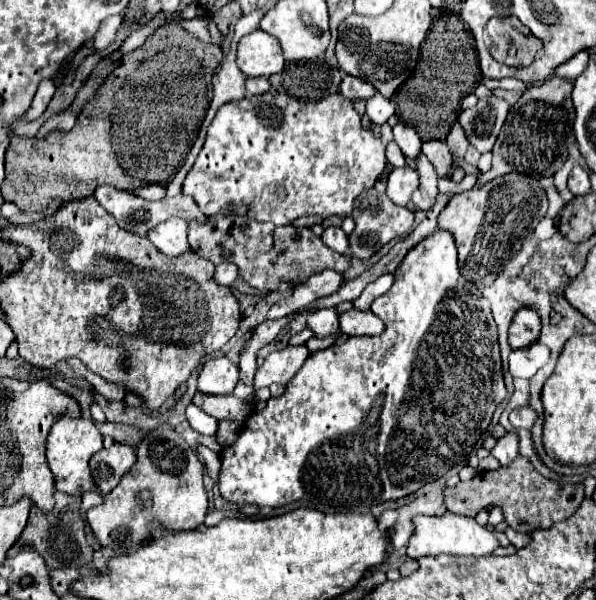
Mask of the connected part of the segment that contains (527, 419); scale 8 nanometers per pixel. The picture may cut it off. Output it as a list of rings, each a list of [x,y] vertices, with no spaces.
[[[524,406],[524,408],[516,408],[510,412],[510,422],[516,426],[516,428],[532,428],[532,424],[536,422],[538,414],[530,408],[530,406]]]

